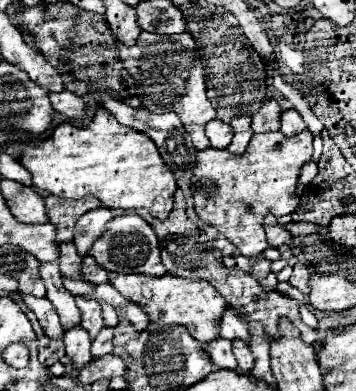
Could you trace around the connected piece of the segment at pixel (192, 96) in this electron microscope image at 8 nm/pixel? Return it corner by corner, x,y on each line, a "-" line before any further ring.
200,58
192,64
192,76
188,76
188,88
176,104
172,104
172,112
176,112
190,134
196,150
204,150
210,146
210,140
204,134
206,122
216,118
216,110
212,108
210,100
206,98
206,80

